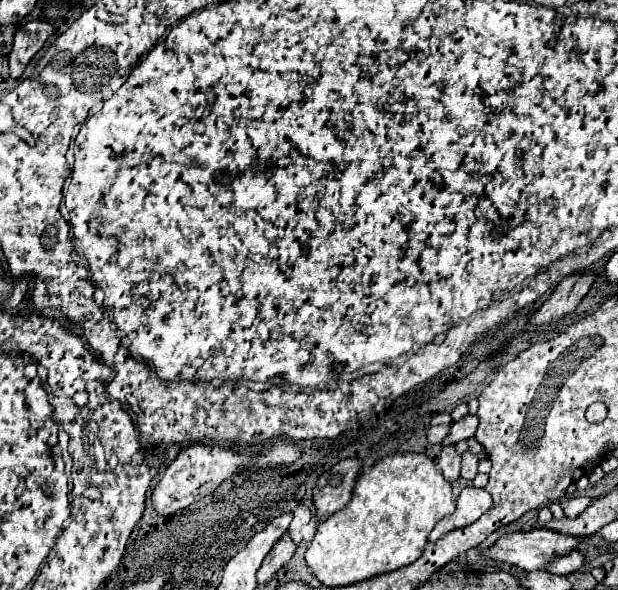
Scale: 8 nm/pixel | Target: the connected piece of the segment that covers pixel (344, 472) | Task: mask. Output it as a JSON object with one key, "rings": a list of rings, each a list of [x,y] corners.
{"rings":[[[344,459],[336,463],[332,469],[324,471],[316,479],[312,501],[314,501],[318,519],[330,517],[336,511],[344,509],[344,505],[352,497],[352,489],[354,489],[360,469],[362,469],[360,459]]]}

